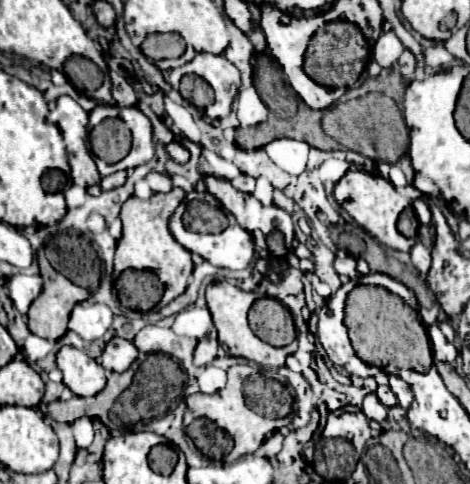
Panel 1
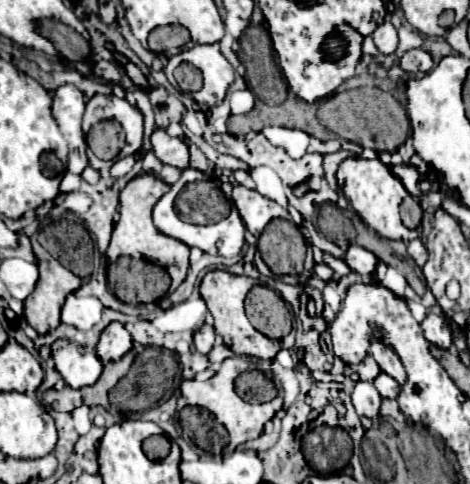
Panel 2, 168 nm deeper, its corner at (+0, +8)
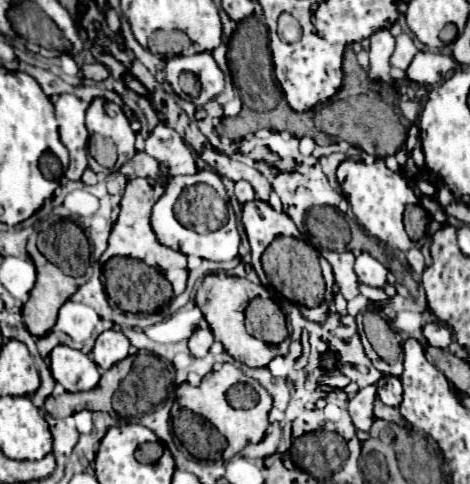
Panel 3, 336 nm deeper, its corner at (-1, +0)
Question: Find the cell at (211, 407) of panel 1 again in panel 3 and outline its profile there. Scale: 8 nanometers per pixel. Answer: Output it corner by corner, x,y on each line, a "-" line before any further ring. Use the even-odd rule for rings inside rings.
223,364
219,370
209,372
209,374
203,378
201,386
197,386
197,388
189,386
187,382
183,382
181,386
177,386
175,393
176,402
174,402
171,408
172,417
177,417
181,410
186,408
199,416
203,416
205,420
209,420
209,422
227,438
227,448
225,448
225,452
223,452
223,458
225,458
225,460
233,458
233,456
235,456
237,452
241,452
249,442
251,442
251,444
261,442
261,438
263,438
263,434
265,434
265,430
267,430
267,426
269,426
269,420
267,420
269,410
273,408
273,398
271,398
271,396
261,398
259,404
257,404
255,408
251,408
251,410
235,410
235,408
231,408
229,402
227,402
227,398
225,398
225,394
227,394
227,390
229,390
233,384
237,384
237,382
241,382
241,380
245,380
245,374
243,374
239,368
235,368
233,364

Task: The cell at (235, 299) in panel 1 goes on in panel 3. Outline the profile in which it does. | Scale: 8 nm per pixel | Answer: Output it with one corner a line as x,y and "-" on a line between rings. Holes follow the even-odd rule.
217,272
205,276
205,280
203,280
203,284
201,284
201,288
197,290
197,296
195,296
195,302
201,308
205,320
209,322
209,328
211,328
215,340
221,342
225,346
225,350
235,360
239,360
241,364
253,366
253,368
267,366
277,354
273,346
249,336
245,326
243,326
243,312
245,312
247,304
255,296
261,296
261,294
265,294
265,288
261,284
253,284
247,278
237,278
237,276
227,276
227,273
219,274

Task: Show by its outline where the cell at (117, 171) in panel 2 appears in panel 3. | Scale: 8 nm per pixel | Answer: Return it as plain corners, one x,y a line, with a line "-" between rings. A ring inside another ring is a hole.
137,152
125,166
119,170
127,178
137,178
137,176
147,176
147,178
157,178
159,174
159,164
155,158
151,158
145,152

